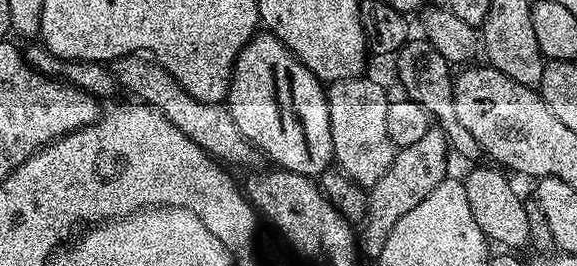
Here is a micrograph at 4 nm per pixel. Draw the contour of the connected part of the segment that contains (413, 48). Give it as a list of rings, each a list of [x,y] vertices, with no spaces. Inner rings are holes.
[[[425,39],[418,40],[407,40],[393,57],[395,73],[399,76],[404,91],[407,92],[404,93],[406,100],[421,103],[421,107],[425,107],[425,111],[431,114],[434,124],[443,130],[448,146],[454,152],[456,149],[465,160],[475,161],[481,157],[477,139],[473,139],[473,135],[469,135],[469,130],[461,127],[461,119],[457,119],[457,107],[453,107],[453,87],[455,86],[453,66],[445,59],[445,55],[441,55],[441,51],[437,51],[437,47],[433,47]]]

